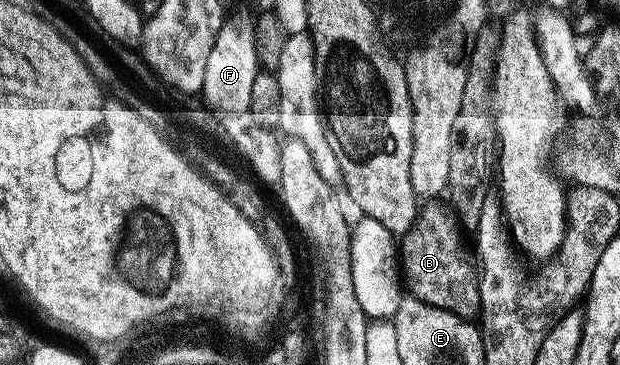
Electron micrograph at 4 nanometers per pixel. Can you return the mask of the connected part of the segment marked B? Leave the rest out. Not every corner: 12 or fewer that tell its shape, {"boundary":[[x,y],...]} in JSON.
{"boundary":[[419,209],[398,244],[407,291],[465,318],[478,272],[455,215]]}

